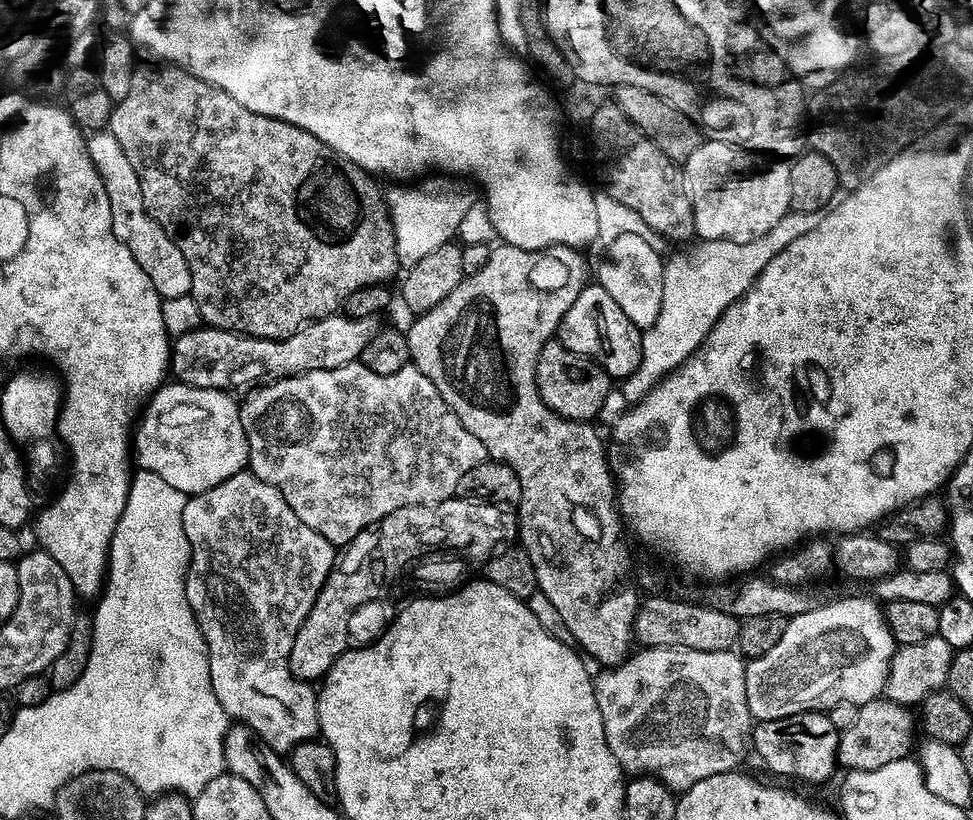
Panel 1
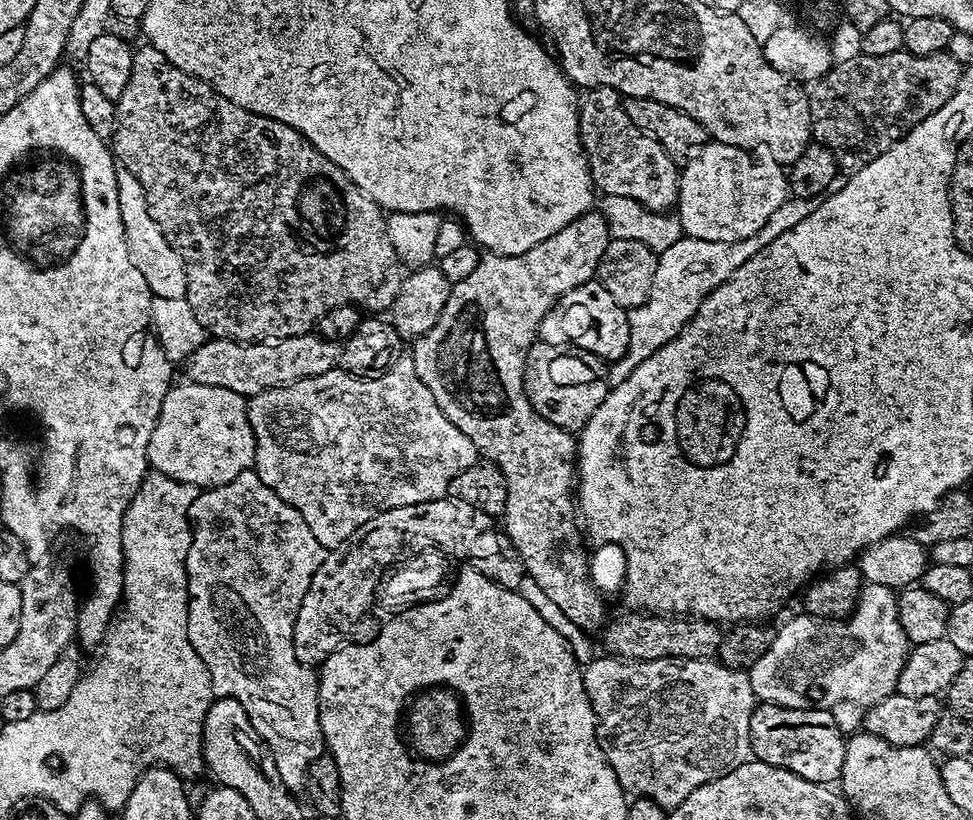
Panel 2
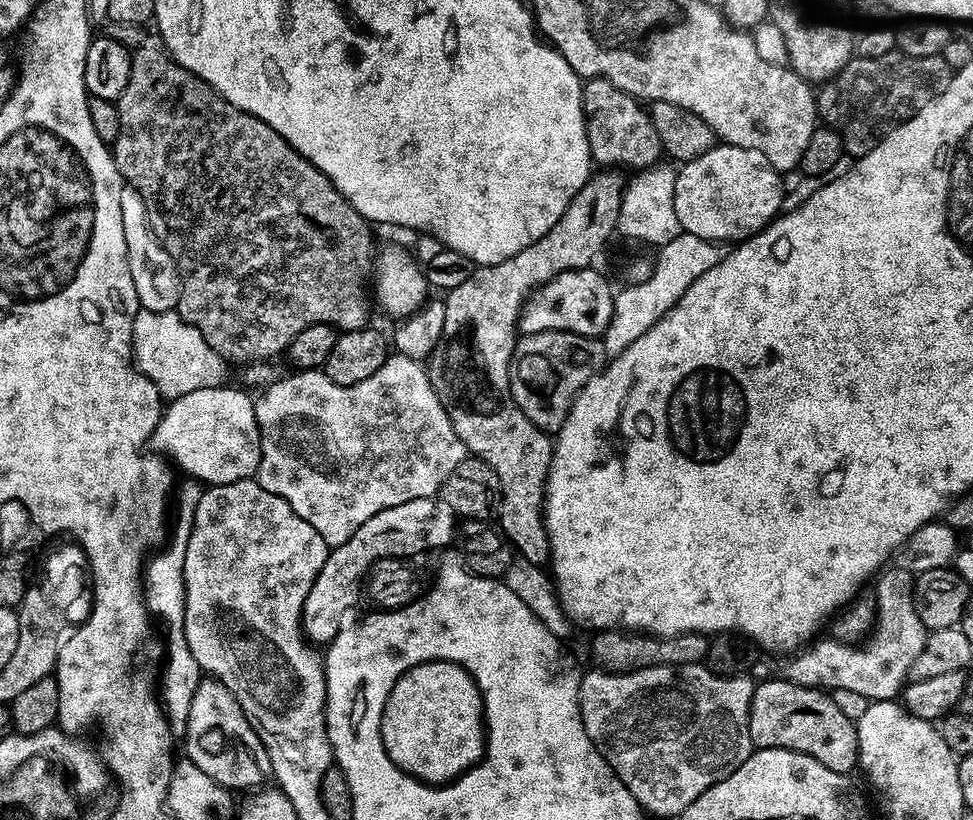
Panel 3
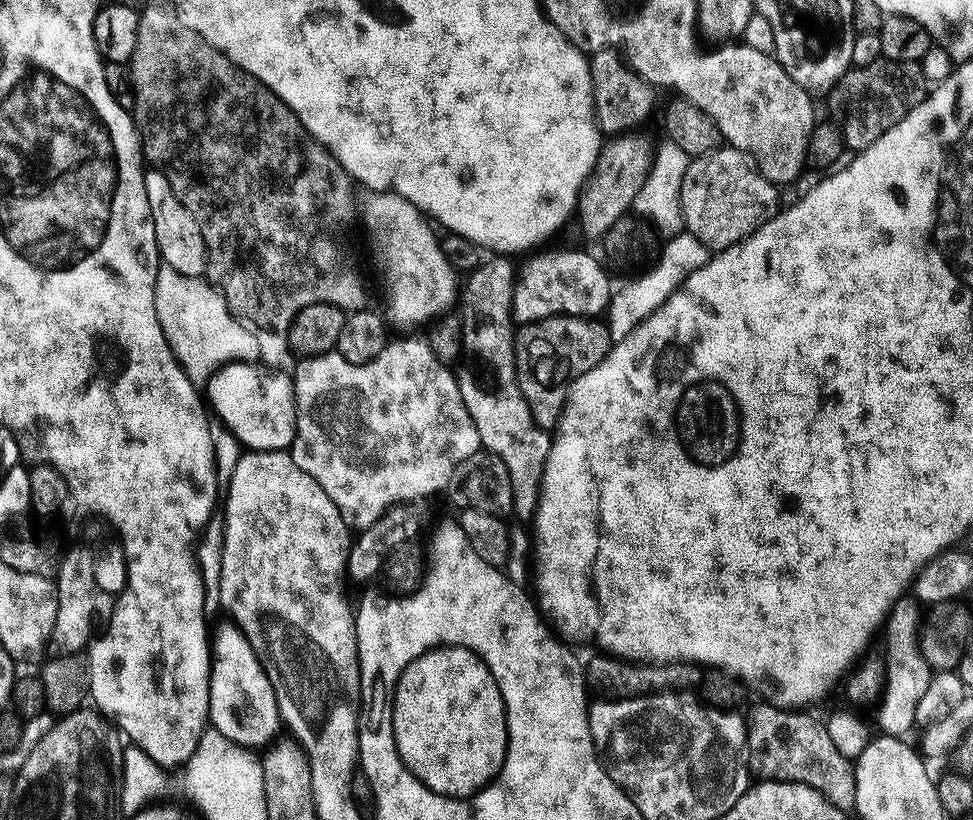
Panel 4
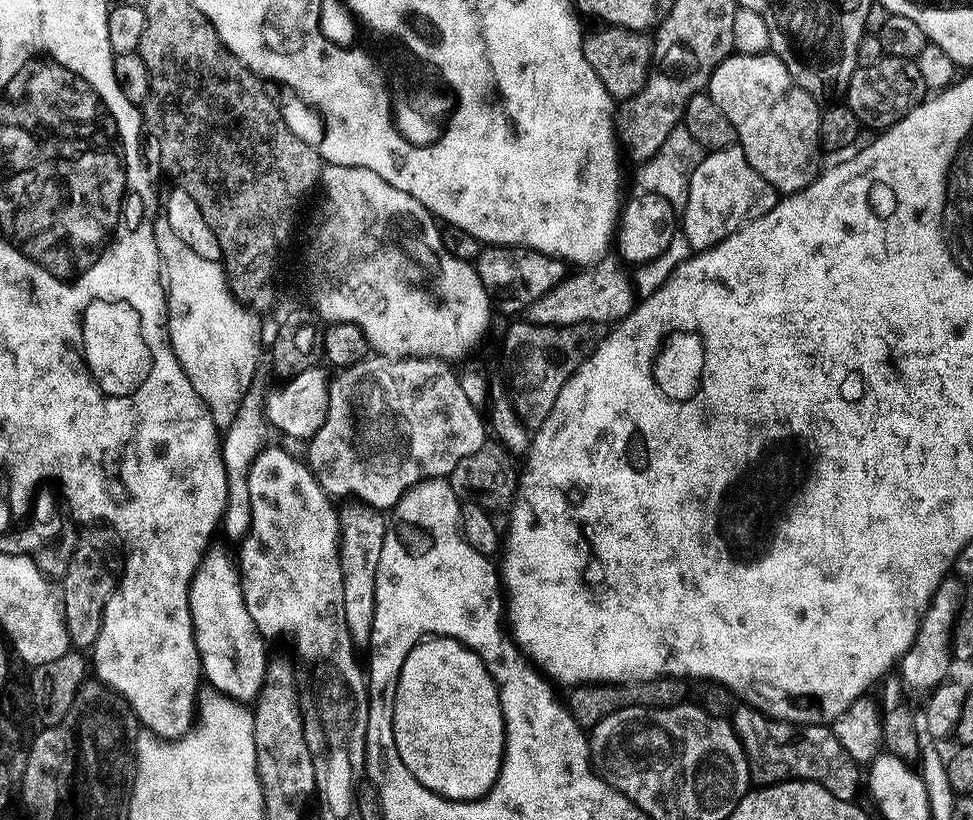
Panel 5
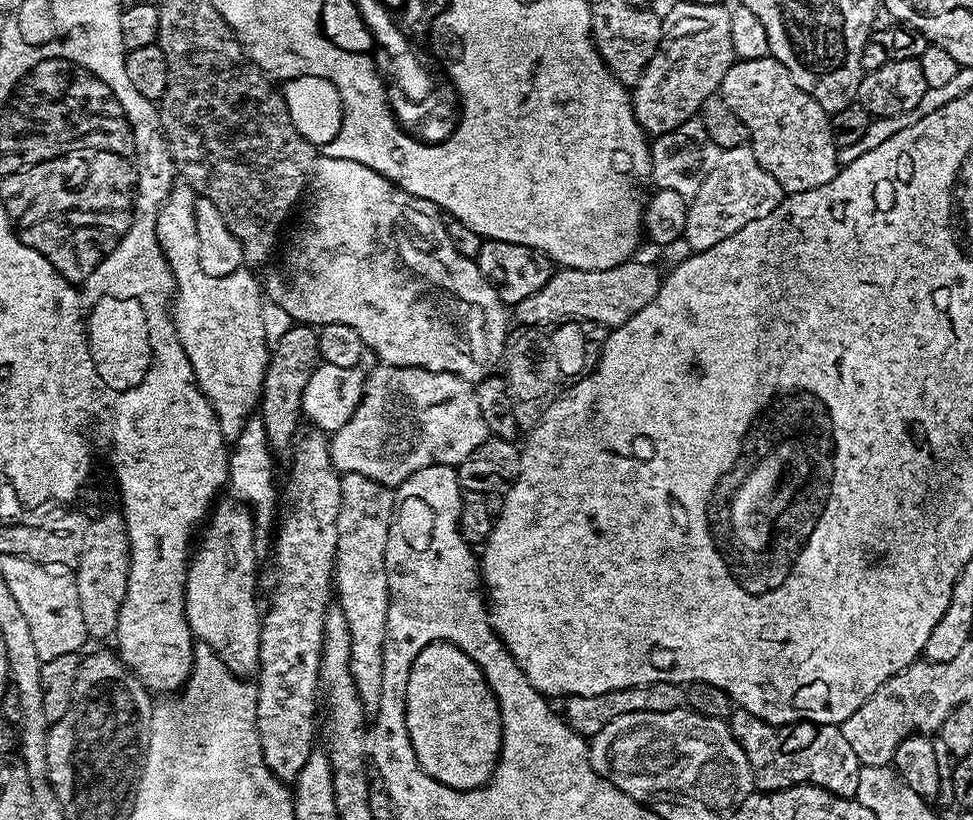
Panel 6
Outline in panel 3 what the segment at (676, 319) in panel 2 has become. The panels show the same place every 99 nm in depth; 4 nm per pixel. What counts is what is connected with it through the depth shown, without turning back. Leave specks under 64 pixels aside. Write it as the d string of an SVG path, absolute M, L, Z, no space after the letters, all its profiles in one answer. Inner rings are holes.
M681 231L679 236L663 245L659 249L660 257L655 257L650 278L646 278L646 282L621 287L615 293L612 321L608 323L608 331L602 337L605 353L612 358L619 356L642 334L646 334L650 326L657 324L680 301L685 290L720 261L720 248L719 243L703 240L686 231Z

